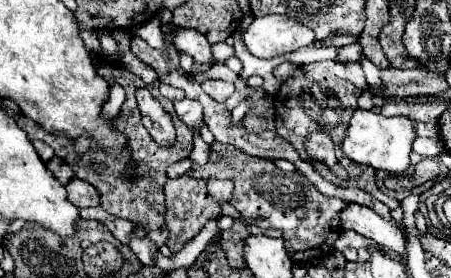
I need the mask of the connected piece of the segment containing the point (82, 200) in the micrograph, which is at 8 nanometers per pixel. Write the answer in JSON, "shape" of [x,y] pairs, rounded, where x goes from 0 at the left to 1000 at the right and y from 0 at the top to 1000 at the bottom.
{"shape":[[[162,637],[149,665],[149,701],[153,701],[153,723],[166,737],[166,745],[220,745],[224,737],[224,701],[215,694],[215,680],[171,637]]]}

